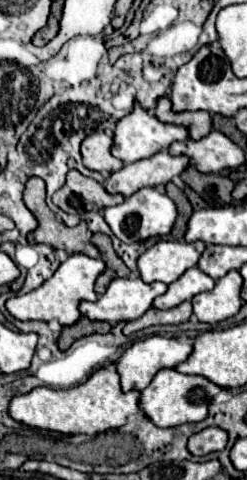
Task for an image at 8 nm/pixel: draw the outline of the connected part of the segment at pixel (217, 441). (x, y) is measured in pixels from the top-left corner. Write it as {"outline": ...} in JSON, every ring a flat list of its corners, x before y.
{"outline":[[207,427,189,439,189,451,193,455,207,455,213,451,223,451,227,445,227,431,221,427]]}

